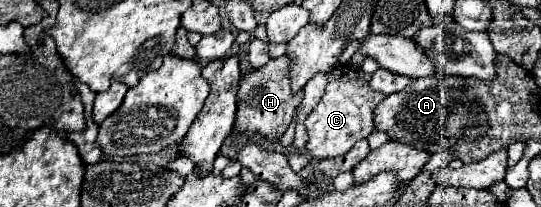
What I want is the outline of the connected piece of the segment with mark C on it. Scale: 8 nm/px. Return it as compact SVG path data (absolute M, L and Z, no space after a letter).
M340 65L330 73L328 87L320 103L312 109L312 113L304 121L304 127L308 133L304 151L310 157L324 161L324 159L344 155L354 147L356 141L366 139L372 133L374 109L386 95L372 91L368 87L368 81L370 81L370 75L366 75L362 69L352 67L352 65Z

